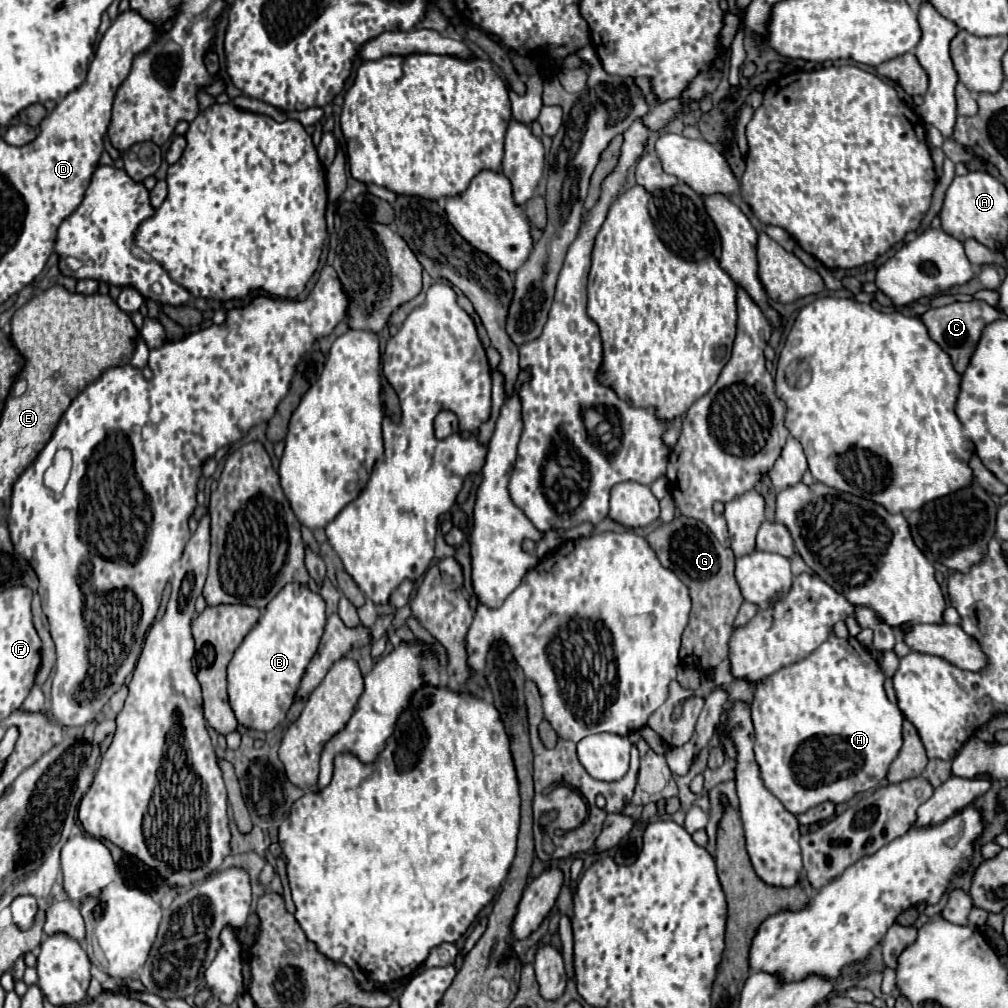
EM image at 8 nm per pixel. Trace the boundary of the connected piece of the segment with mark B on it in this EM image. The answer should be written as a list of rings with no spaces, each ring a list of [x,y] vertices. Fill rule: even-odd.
[[[285,586],[265,608],[255,628],[235,650],[227,668],[229,702],[239,724],[269,732],[285,720],[303,670],[311,662],[325,628],[325,602],[307,586]]]

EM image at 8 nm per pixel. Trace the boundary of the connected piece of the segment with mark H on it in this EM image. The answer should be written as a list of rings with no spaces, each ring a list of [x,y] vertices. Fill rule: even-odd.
[[[831,634],[803,662],[781,668],[757,684],[753,696],[755,758],[765,786],[781,800],[791,814],[803,814],[809,808],[831,800],[835,804],[851,800],[857,792],[877,788],[887,776],[889,764],[903,744],[903,714],[889,702],[883,688],[883,672],[869,648],[857,638],[837,638]]]

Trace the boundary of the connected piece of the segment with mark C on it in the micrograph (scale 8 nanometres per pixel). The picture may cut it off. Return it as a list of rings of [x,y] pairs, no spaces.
[[[983,300],[955,302],[949,306],[941,306],[941,308],[929,308],[925,314],[921,314],[921,322],[927,326],[929,336],[949,354],[951,364],[953,364],[955,372],[959,372],[959,374],[963,374],[963,370],[967,368],[967,362],[981,338],[983,328],[997,318],[1003,318],[1003,314],[995,306],[989,306]]]

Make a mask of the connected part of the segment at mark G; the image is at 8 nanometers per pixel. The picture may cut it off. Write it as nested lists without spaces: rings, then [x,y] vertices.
[[[679,516],[669,524],[659,524],[645,536],[645,540],[657,554],[659,562],[675,572],[675,576],[689,588],[693,608],[679,650],[681,664],[693,666],[697,670],[715,668],[727,658],[727,642],[733,630],[733,620],[743,604],[743,596],[733,574],[733,550],[721,546],[721,542],[703,522],[687,516]]]

